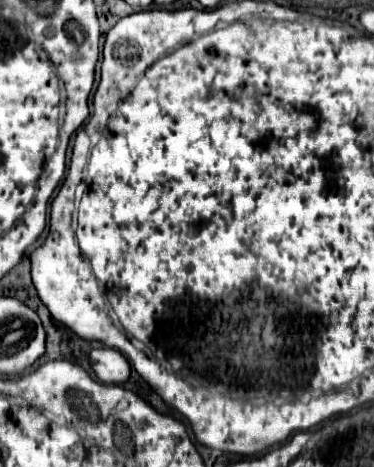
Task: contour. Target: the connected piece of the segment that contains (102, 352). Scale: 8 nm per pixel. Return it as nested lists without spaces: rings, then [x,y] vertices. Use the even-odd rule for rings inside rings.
[[[92,349],[90,363],[98,379],[104,383],[124,383],[130,377],[130,365],[116,349]]]

